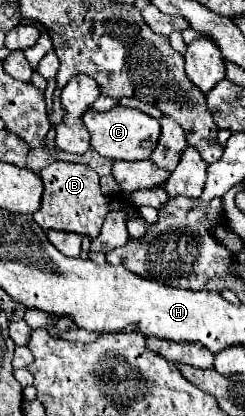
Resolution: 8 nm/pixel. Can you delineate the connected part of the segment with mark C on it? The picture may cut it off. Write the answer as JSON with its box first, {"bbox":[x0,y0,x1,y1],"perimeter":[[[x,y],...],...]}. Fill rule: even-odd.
{"bbox":[83,107,161,161],"perimeter":[[[113,107],[105,113],[99,113],[95,109],[89,109],[83,115],[83,121],[87,125],[87,129],[91,131],[91,147],[105,159],[111,161],[141,161],[141,159],[149,159],[153,149],[157,147],[157,139],[161,133],[161,125],[157,119],[147,117],[145,113],[131,109],[131,107]]]}

